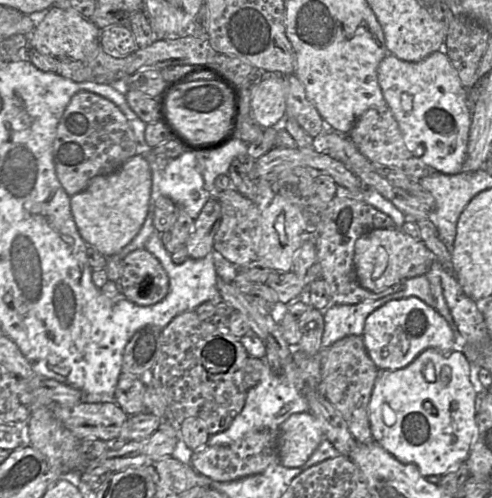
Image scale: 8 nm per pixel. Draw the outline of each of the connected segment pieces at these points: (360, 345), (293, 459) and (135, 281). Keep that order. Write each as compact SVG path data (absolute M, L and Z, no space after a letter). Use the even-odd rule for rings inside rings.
M346 336L321 350L321 383L319 389L341 413L358 443L375 442L372 437L368 405L380 370L369 357L362 336Z
M310 412L292 414L279 429L279 461L286 467L303 466L325 439L321 422Z
M145 248L129 253L123 259L120 294L139 306L160 302L169 291L169 278L159 260Z

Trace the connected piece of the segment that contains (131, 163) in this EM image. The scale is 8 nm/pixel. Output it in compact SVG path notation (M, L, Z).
M141 155L128 159L116 171L94 177L81 192L70 197L70 207L77 229L87 246L95 247L106 257L114 256L139 233L150 210L152 174L148 161Z

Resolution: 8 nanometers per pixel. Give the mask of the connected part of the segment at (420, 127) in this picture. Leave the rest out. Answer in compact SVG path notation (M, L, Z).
M444 50L435 51L419 62L403 61L388 53L378 66L378 83L386 105L398 123L407 149L440 173L460 173L467 156L471 105L469 91L461 84L457 71Z

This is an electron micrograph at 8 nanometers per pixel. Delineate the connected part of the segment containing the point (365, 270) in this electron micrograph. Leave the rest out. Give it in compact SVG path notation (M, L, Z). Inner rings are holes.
M400 228L373 229L362 234L355 242L353 265L360 285L380 292L404 280L426 275L435 254L420 239L415 239Z

